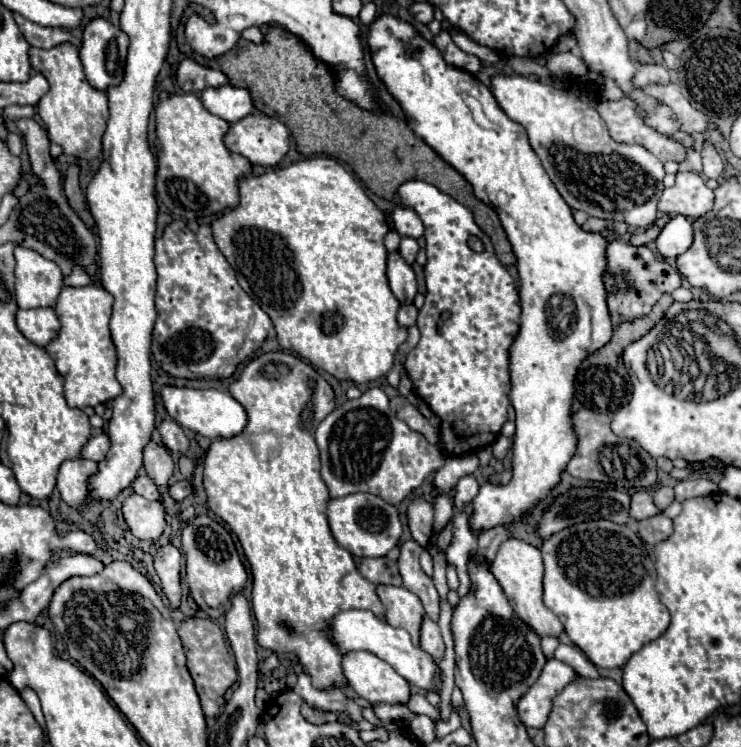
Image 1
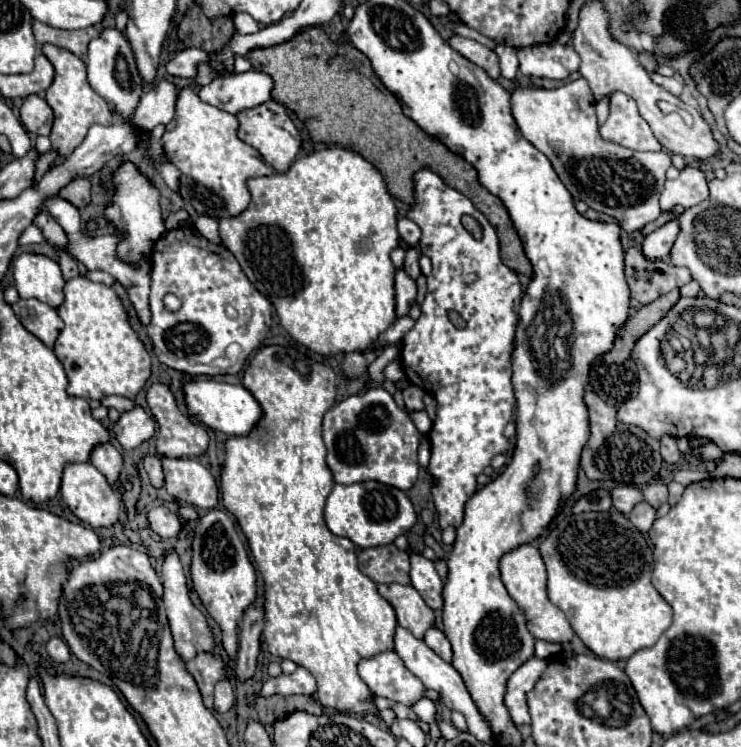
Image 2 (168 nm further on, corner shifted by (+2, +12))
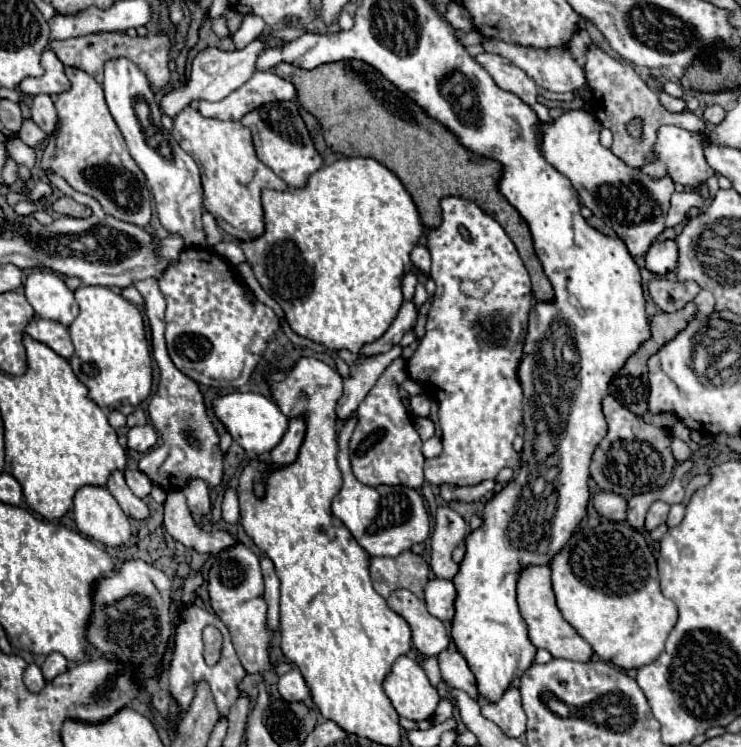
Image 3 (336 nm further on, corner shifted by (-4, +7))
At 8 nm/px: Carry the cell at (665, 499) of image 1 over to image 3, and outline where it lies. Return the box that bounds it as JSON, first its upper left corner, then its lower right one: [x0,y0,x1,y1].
[646,501,670,531]

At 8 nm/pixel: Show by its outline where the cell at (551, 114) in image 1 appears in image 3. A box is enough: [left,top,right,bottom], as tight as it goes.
[538,99,674,257]

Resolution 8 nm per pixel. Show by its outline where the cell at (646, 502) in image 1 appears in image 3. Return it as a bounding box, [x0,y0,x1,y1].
[594,491,628,521]

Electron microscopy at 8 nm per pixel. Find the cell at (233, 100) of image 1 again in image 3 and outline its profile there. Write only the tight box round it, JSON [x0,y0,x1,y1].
[198,71,296,121]

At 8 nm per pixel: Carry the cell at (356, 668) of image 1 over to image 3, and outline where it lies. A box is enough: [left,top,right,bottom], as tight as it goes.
[382,655,440,721]

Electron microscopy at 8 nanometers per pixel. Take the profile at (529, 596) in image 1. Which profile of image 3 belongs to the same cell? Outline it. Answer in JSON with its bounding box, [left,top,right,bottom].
[518,565,592,661]

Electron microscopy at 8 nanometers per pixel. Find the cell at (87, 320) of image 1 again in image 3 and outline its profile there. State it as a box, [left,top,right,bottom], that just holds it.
[68,285,152,409]

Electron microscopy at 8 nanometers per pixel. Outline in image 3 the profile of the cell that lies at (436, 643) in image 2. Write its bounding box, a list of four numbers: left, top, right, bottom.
[438,649,478,699]

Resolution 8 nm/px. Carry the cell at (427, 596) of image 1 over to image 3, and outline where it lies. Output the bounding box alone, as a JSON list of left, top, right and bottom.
[424,577,456,621]

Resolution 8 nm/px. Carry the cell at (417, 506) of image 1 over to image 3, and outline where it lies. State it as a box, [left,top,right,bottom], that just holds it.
[430,507,468,579]

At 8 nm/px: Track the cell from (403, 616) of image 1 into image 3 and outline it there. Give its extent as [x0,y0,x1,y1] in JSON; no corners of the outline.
[386,589,450,657]

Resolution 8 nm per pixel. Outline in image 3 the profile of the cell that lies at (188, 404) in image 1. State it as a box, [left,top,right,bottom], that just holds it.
[212,393,288,455]

